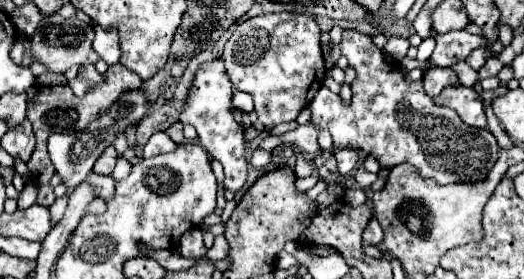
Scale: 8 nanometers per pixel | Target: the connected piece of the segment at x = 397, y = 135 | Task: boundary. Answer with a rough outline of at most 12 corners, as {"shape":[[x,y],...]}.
{"shape":[[345,29],[351,103],[321,86],[313,123],[258,148],[335,147],[439,185],[487,177],[499,145]]}

